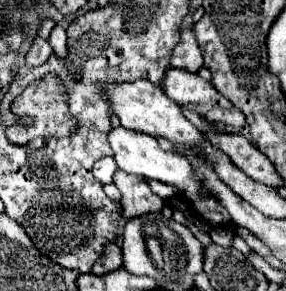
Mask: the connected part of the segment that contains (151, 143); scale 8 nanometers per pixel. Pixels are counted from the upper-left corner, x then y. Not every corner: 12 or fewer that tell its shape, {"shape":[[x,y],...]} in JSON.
{"shape":[[109,132],[115,162],[129,174],[183,190],[195,212],[215,226],[231,222],[211,198],[199,194],[199,176],[177,152],[155,138]]}

